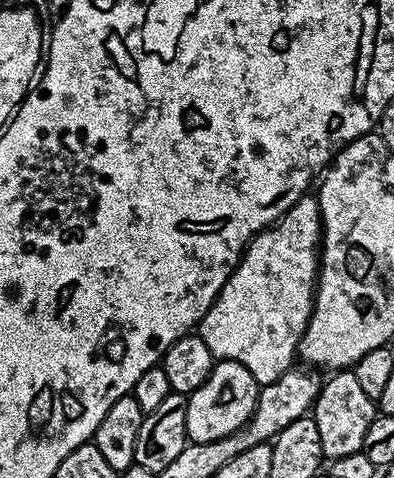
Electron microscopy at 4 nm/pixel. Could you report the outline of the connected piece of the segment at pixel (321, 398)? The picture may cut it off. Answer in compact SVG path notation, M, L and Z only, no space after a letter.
M342 369L330 380L321 384L318 397L312 408L312 418L316 425L316 433L320 433L320 449L323 460L348 457L352 453L361 451L364 445L364 433L368 429L370 420L375 418L375 400L368 397L360 389L360 381L356 381L353 370Z

